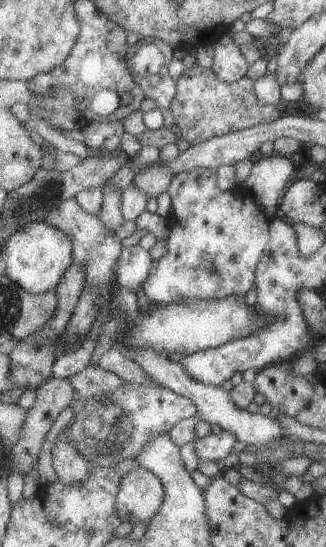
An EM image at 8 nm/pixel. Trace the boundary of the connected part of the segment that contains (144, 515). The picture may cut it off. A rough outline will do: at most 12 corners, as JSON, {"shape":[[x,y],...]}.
{"shape":[[140,466],[123,475],[118,517],[148,526],[165,499],[162,481]]}

